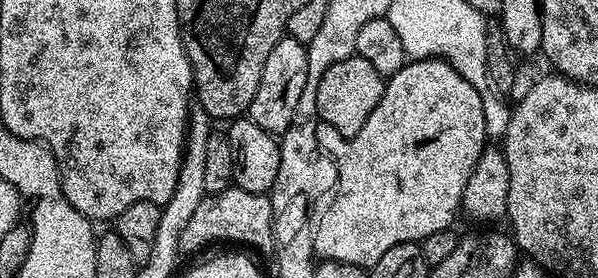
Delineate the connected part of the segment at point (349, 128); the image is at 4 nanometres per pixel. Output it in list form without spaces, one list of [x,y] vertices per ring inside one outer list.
[[[357,54],[344,58],[344,62],[336,62],[324,70],[324,78],[320,78],[320,86],[316,89],[316,110],[318,119],[323,124],[332,126],[341,136],[347,138],[360,134],[364,122],[368,122],[368,114],[376,110],[376,102],[386,89],[386,80],[371,62]]]

